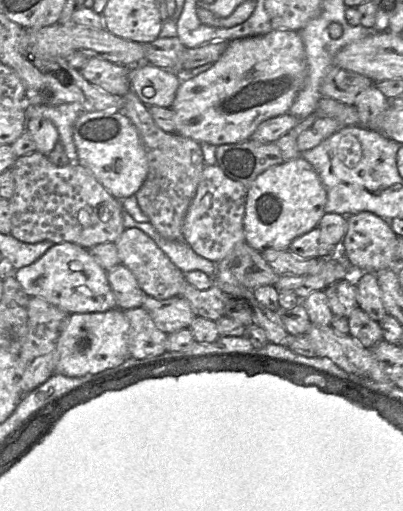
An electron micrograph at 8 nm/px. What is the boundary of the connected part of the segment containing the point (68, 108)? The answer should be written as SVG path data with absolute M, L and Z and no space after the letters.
M77 103L55 106L24 105L26 123L31 118L45 118L55 125L59 133L59 142L64 147L69 163L78 162L78 154L73 140L73 125L82 113L83 109Z

